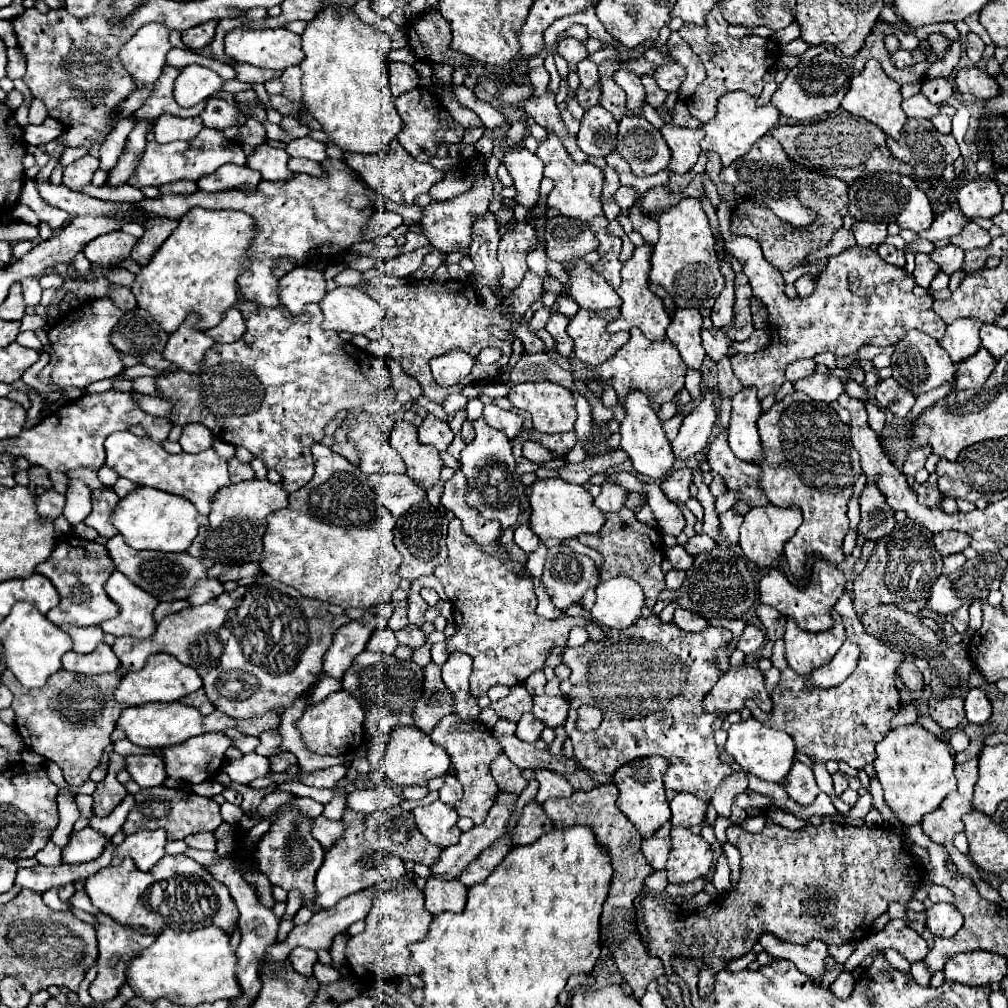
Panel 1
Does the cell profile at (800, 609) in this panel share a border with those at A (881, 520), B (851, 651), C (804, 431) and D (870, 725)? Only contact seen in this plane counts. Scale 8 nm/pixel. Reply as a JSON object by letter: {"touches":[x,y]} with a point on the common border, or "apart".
{"A":"apart","B":"apart","C":{"touches":[824,559]},"D":{"touches":[837,600]}}

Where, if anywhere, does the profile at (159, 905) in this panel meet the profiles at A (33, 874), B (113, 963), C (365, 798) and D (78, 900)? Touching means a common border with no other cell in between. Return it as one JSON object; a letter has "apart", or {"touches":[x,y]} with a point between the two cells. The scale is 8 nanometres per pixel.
{"A":{"touches":[96,871]},"B":{"touches":[129,925]},"C":"apart","D":{"touches":[91,902]}}

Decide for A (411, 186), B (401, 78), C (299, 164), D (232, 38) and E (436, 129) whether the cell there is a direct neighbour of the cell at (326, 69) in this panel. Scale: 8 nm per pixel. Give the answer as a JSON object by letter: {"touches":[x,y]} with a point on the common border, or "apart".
{"A":{"touches":[371,153]},"B":{"touches":[388,82]},"C":"apart","D":{"touches":[302,50]},"E":{"touches":[399,117]}}

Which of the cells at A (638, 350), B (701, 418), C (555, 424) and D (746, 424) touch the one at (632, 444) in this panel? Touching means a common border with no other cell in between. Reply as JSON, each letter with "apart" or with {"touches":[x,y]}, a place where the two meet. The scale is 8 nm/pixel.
{"A":{"touches":[639,389]},"B":{"touches":[672,450]},"C":"apart","D":"apart"}

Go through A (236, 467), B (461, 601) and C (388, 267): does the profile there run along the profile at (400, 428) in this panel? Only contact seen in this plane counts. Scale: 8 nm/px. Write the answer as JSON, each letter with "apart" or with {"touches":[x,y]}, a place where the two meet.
{"A":"apart","B":"apart","C":"apart"}

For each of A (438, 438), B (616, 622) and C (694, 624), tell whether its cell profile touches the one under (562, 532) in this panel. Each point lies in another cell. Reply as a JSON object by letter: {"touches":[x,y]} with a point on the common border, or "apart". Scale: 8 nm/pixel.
{"A":"apart","B":"apart","C":"apart"}

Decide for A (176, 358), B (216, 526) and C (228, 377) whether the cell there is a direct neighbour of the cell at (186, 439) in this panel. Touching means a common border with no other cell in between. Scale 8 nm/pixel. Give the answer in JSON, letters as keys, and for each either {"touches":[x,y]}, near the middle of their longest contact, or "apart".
{"A":"apart","B":"apart","C":{"touches":[203,425]}}

